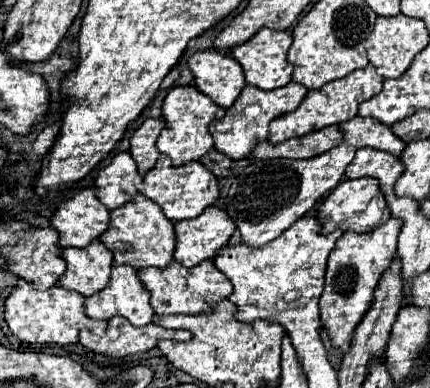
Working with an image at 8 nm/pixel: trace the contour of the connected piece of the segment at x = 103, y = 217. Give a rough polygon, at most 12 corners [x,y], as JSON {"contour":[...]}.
{"contour":[[93,190],[57,208],[61,248],[87,248],[109,228]]}

